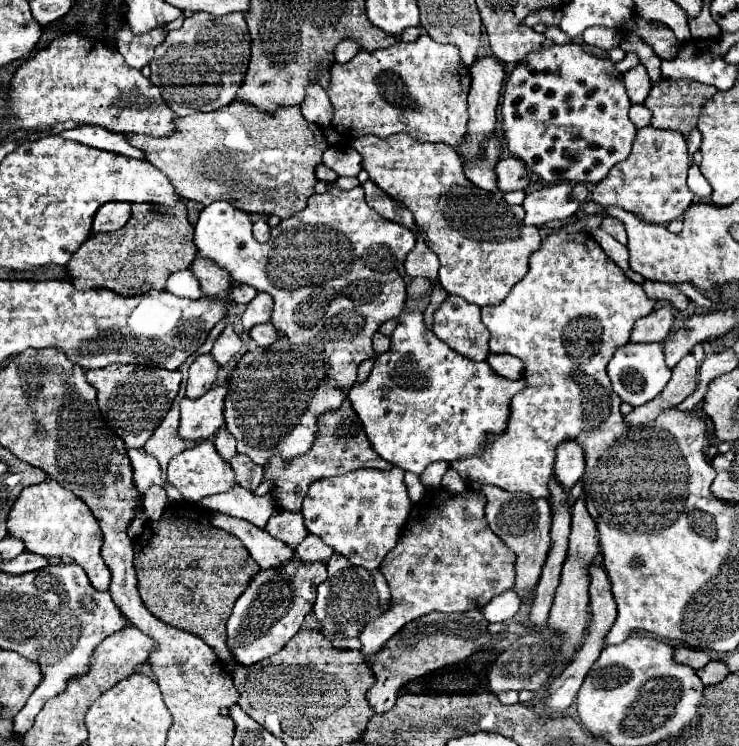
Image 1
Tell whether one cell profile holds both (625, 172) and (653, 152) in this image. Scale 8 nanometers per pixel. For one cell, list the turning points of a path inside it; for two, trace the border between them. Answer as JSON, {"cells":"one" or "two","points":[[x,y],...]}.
{"cells":"one","points":[[636,156]]}

